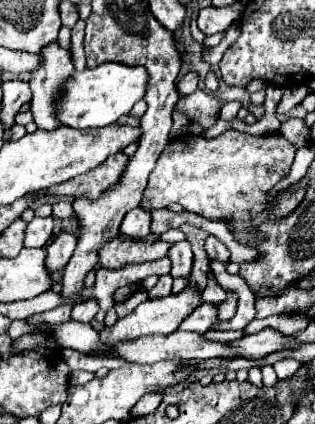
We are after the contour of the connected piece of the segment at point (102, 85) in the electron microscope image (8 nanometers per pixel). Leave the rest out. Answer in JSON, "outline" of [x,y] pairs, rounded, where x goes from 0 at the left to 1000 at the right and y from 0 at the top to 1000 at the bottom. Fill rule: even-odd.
{"outline":[[[337,146],[337,151],[317,151],[311,160],[273,160],[267,170],[235,170],[222,193],[197,212],[184,278],[197,283],[203,297],[229,297],[229,302],[324,302],[324,297],[362,292],[387,269],[406,269],[419,250],[463,226],[470,184],[476,179],[457,156],[406,156],[375,146]]]}

